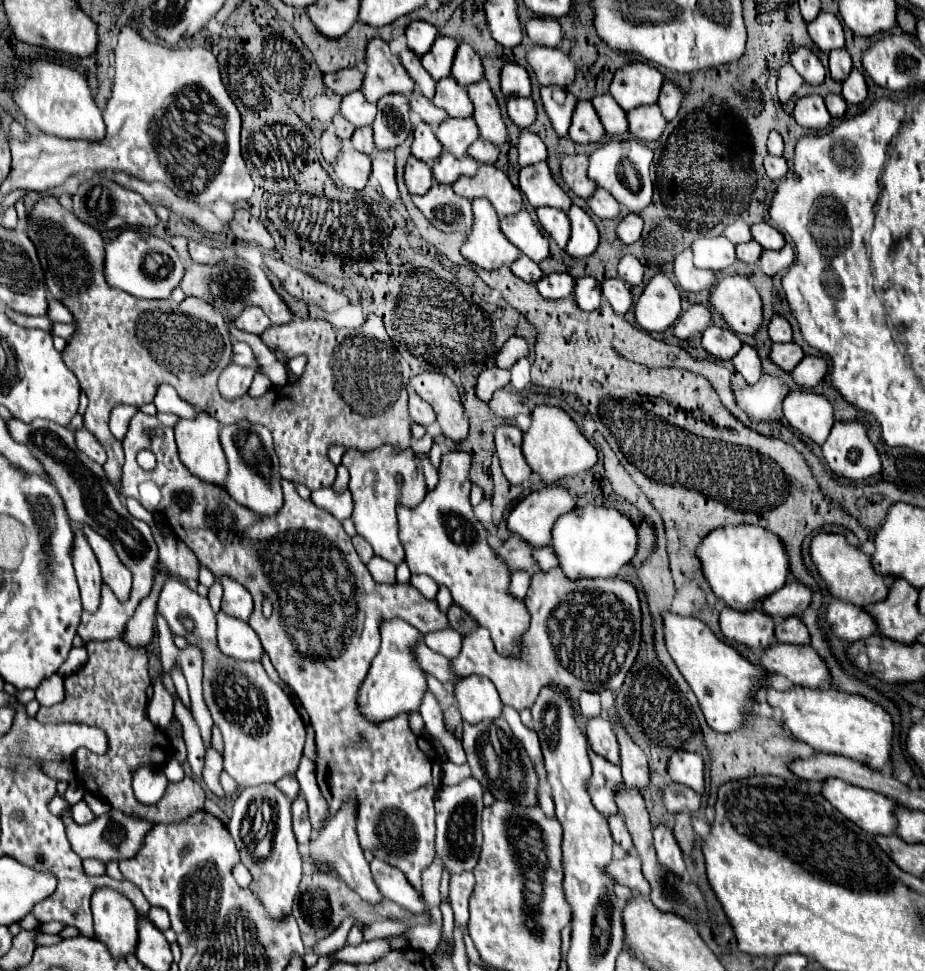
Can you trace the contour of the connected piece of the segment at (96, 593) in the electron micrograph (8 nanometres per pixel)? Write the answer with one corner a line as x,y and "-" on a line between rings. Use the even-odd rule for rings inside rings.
74,524
76,528
76,540
74,540
74,572
76,582
80,586
82,596
82,608
86,612
96,612
100,606
100,594
102,594
102,576
100,566
96,562
96,556
92,548
88,546
82,528

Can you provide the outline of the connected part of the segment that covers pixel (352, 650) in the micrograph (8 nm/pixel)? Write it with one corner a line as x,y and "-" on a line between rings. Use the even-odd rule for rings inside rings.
136,412
130,420
128,432
122,440
126,462
122,466
120,496
132,496
146,510
160,512
172,534
176,534
188,548
196,552
202,566
206,566
216,578
234,578
252,594
254,612
248,624
254,628
264,650
270,654
280,678
300,698
316,732
316,780
324,798
328,800
330,814
340,808
348,794
354,796
360,802
358,836
362,848
370,848
376,858
400,868
408,880
420,888
420,872
434,860
434,796
442,776
440,754
436,754
434,746
428,744
426,738
416,736
410,730
408,712
384,722
372,722
360,712
356,696
368,674
372,656
376,656
380,648
380,622
402,618
408,624
414,624
422,634
428,634
448,628
448,616
440,610
436,600
424,598
412,584
378,584
356,554
342,524
330,512
314,506
312,500
300,498
292,482
282,480
284,508
280,514
260,518
248,512
248,508
240,508
226,490
198,482
196,476
186,472
176,452
172,428
164,428
162,436
152,438
144,436
144,428
162,428
162,424
156,416
144,416
144,412
-
142,448
148,448
156,454
158,472
144,472
138,466
136,454
-
262,592
266,592
272,600
272,618
262,616

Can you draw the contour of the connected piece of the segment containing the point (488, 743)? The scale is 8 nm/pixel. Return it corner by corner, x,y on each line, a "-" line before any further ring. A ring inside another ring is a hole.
504,718
496,720
482,720
480,724
468,724
464,722
462,732
462,746
468,756
468,764
472,768
472,776
476,776
486,790
494,794
498,800
510,800
522,806
536,804
536,788
538,780
532,768
532,762
528,760
520,740
510,730
508,722

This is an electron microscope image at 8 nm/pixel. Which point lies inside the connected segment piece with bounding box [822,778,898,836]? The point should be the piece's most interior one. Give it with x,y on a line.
876,813

